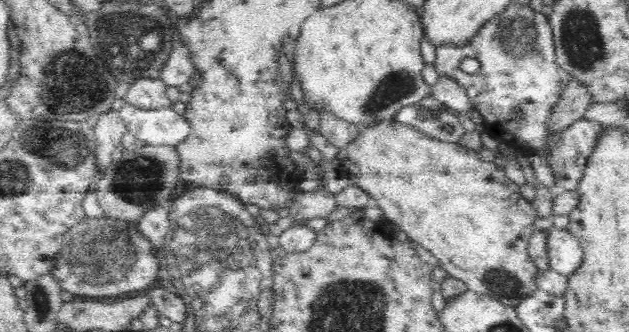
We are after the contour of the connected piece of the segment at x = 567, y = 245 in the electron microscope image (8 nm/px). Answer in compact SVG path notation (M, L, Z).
M554 226L545 237L550 268L563 275L571 275L583 259L580 241L567 228L563 230Z

